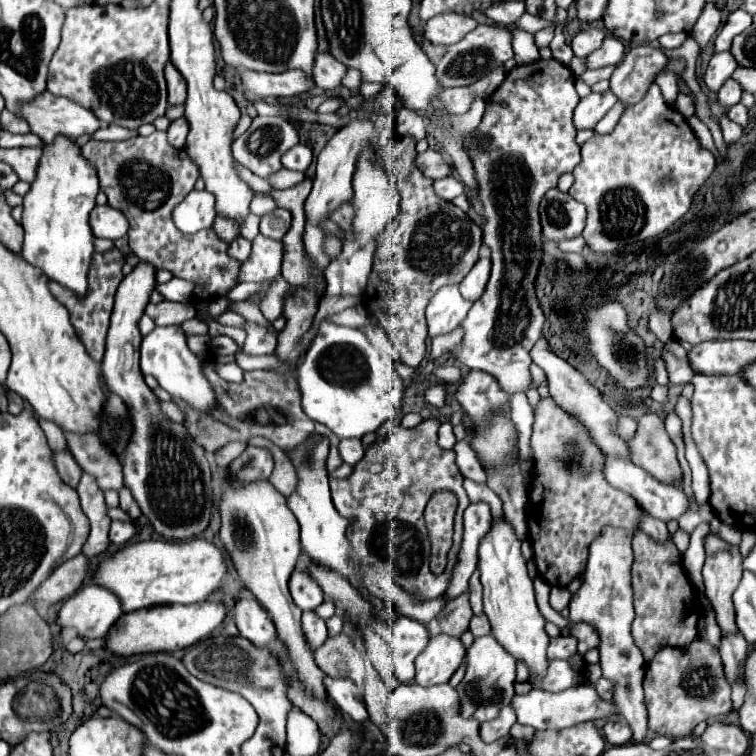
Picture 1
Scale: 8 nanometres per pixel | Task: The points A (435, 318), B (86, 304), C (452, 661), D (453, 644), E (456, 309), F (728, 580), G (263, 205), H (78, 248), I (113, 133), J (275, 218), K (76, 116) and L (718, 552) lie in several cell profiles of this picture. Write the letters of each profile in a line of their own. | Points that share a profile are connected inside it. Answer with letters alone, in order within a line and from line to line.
A E
B
C D
F L
G
H
I
J
K

